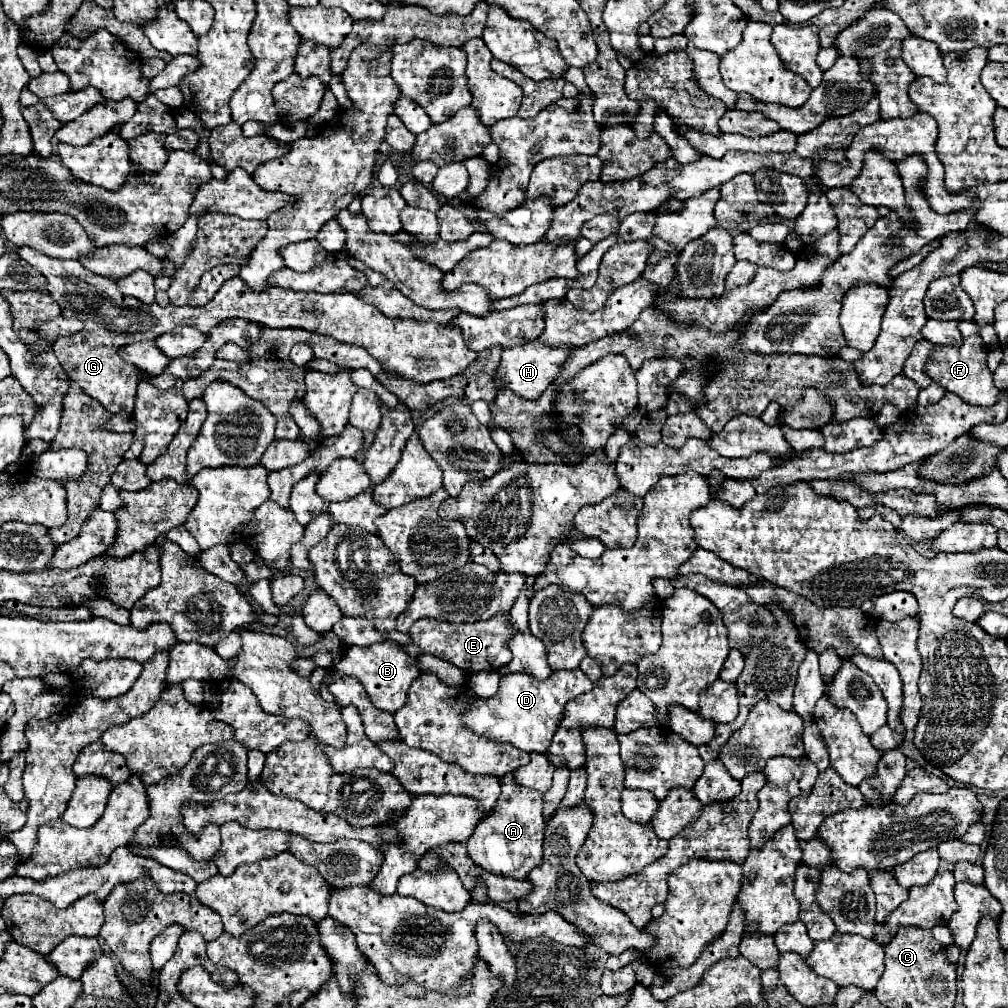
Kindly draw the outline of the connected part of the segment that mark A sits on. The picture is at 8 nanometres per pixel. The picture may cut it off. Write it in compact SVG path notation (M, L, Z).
M505 774L501 780L501 796L493 814L483 818L467 840L467 850L471 860L497 874L525 880L529 872L543 862L543 842L545 836L545 816L543 798L537 790L517 786L513 774Z

